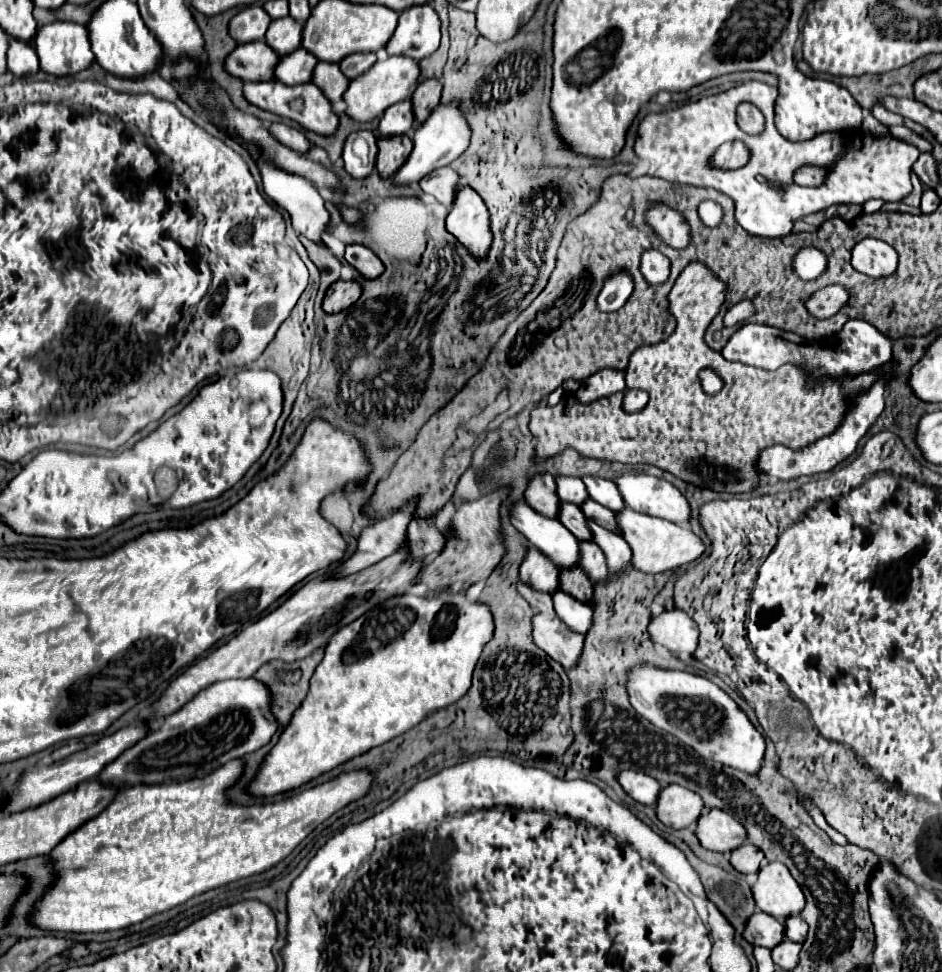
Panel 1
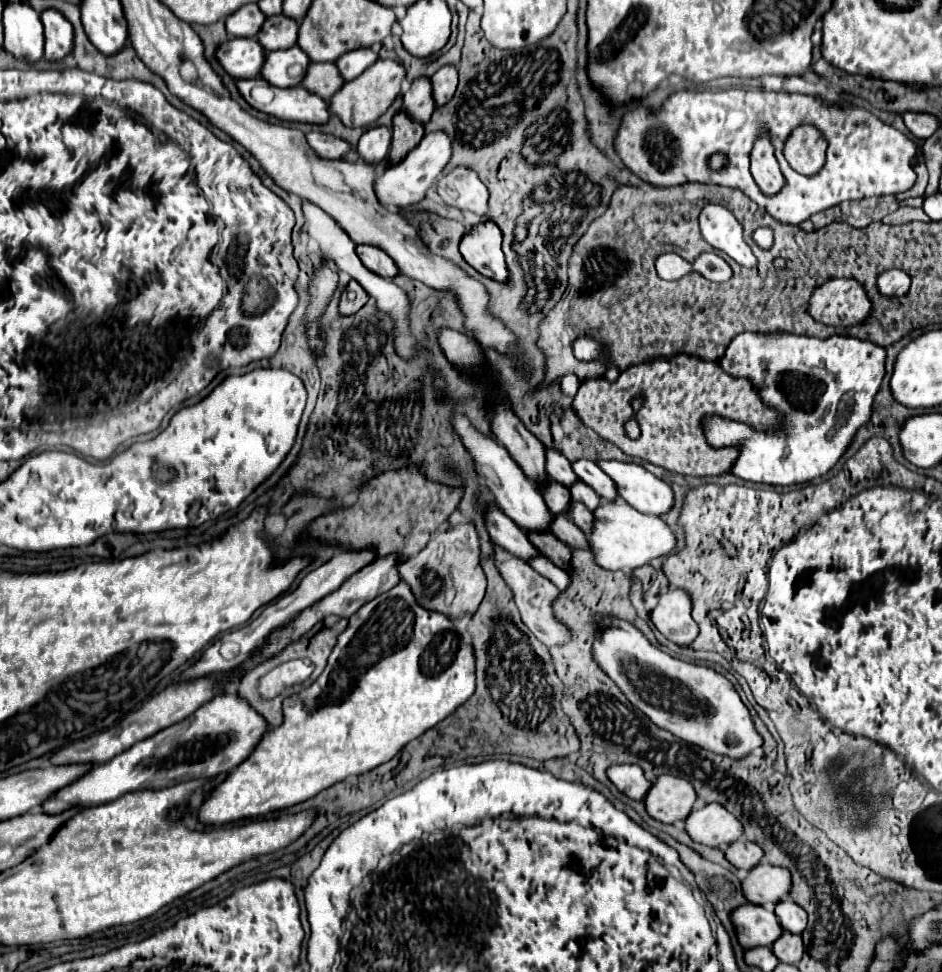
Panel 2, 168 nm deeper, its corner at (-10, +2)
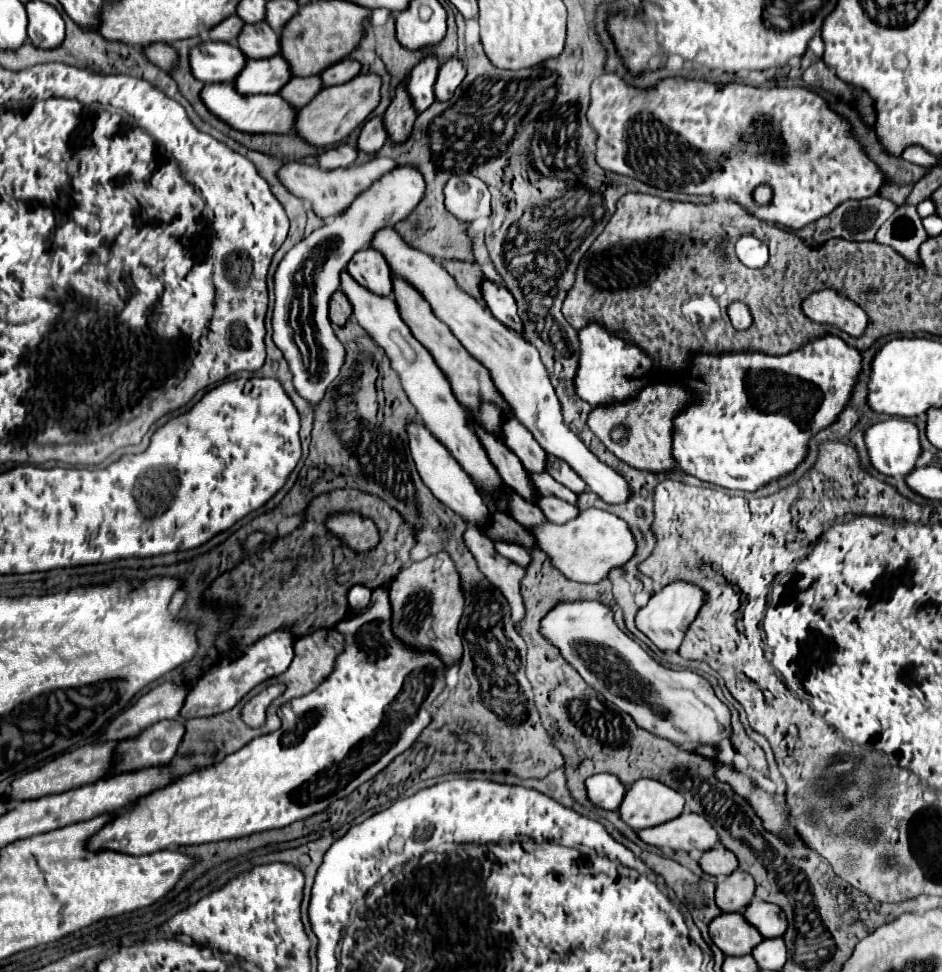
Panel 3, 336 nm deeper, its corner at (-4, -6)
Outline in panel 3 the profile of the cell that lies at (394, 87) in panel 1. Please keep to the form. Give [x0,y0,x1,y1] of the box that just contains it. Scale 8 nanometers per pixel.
[295,74,381,146]

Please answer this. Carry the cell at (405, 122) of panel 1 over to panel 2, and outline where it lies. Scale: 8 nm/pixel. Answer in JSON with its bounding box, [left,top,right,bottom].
[403,76,435,124]

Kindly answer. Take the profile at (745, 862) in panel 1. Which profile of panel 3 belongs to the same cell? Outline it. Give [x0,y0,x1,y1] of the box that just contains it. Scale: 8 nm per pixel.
[699,844,739,876]

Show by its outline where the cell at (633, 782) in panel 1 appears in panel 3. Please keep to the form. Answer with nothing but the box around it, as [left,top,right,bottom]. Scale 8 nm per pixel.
[585,774,625,810]

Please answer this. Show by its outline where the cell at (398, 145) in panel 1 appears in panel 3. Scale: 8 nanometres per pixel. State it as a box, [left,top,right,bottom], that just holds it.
[383,84,417,144]

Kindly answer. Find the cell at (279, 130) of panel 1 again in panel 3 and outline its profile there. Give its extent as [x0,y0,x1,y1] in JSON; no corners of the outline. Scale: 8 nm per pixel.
[317,144,357,170]

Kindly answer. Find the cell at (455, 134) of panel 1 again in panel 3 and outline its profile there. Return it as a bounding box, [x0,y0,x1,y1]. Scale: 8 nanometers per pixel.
[273,164,425,406]

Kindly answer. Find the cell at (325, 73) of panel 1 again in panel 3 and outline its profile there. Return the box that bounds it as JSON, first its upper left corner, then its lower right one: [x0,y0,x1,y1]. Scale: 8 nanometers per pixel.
[281,76,323,108]

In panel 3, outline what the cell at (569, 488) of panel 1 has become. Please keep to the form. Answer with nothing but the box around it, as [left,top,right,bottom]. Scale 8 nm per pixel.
[503,416,547,472]

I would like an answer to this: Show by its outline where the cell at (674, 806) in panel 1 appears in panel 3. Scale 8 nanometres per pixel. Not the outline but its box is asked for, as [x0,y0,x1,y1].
[621,780,685,830]

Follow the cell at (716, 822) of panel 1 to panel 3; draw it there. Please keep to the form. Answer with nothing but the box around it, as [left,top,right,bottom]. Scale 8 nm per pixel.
[637,814,719,852]

